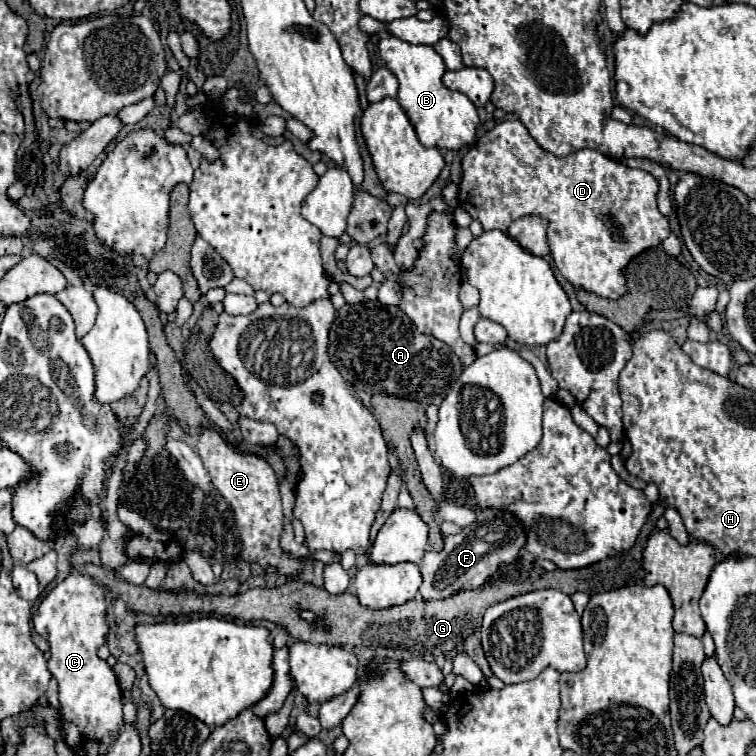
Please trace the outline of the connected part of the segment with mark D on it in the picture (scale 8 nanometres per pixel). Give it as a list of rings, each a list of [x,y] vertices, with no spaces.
[[[507,120],[507,122],[501,122],[497,124],[495,128],[491,128],[489,132],[485,132],[477,142],[475,146],[469,148],[469,152],[463,156],[463,178],[461,178],[461,184],[459,184],[459,204],[463,210],[467,210],[473,218],[477,218],[481,224],[483,224],[483,230],[493,230],[493,228],[499,228],[499,230],[507,230],[511,222],[515,222],[517,218],[521,216],[529,216],[529,214],[539,214],[543,218],[549,220],[549,246],[551,246],[551,256],[555,260],[555,266],[559,268],[559,272],[565,276],[565,280],[569,280],[575,288],[581,288],[581,290],[587,290],[587,292],[595,292],[603,298],[609,298],[609,300],[617,300],[621,298],[623,294],[629,292],[629,288],[625,286],[625,268],[627,264],[637,258],[643,250],[647,248],[653,248],[653,246],[659,246],[669,234],[669,220],[659,212],[657,208],[657,192],[659,192],[659,180],[655,176],[651,176],[649,172],[645,170],[633,170],[629,166],[625,166],[623,162],[617,162],[597,150],[591,150],[591,148],[583,148],[583,150],[577,150],[569,156],[555,156],[551,152],[545,152],[529,134],[529,130],[519,122],[519,120]]]

